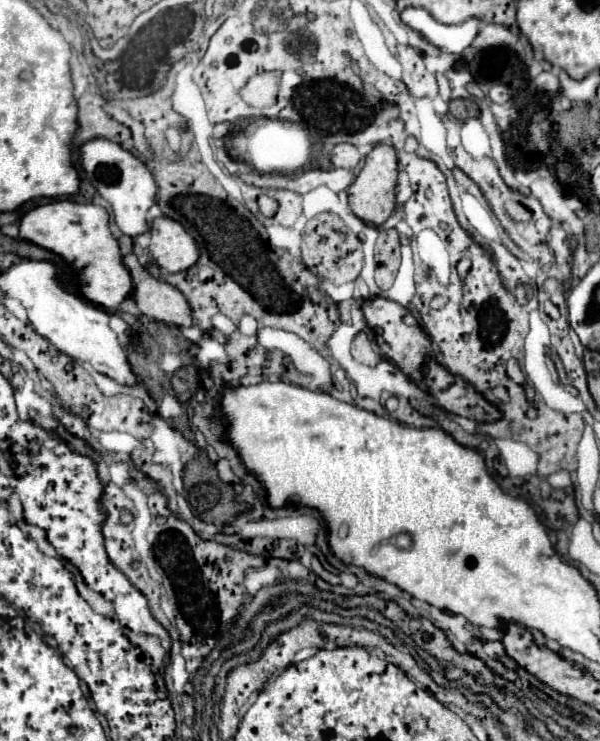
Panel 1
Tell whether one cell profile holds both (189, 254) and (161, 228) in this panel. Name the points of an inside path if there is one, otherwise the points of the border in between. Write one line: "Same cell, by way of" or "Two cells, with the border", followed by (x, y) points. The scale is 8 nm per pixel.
Same cell, by way of (174, 242)

